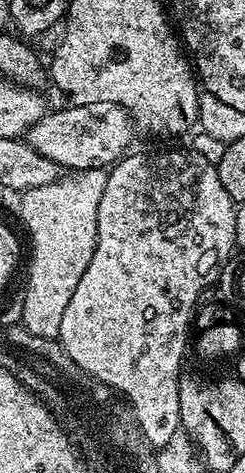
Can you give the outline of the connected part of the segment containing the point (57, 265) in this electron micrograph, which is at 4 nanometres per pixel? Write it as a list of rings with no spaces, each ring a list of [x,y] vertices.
[[[44,186],[31,188],[20,195],[21,218],[33,241],[33,254],[27,258],[33,265],[33,278],[28,301],[19,310],[19,322],[29,333],[38,336],[57,334],[59,324],[63,324],[63,311],[79,280],[83,280],[83,272],[87,272],[87,264],[91,264],[97,243],[99,197],[84,198],[77,190],[53,192],[53,186]]]

